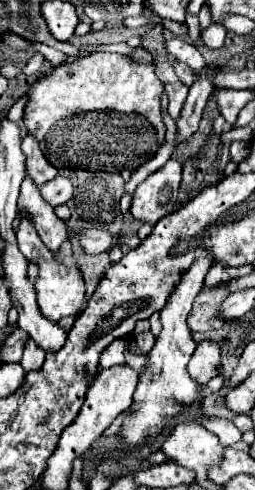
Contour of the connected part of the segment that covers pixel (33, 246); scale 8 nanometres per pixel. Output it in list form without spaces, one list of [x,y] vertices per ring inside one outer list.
[[[21,217],[21,225],[17,229],[17,245],[19,245],[19,251],[27,257],[27,261],[35,261],[39,265],[39,279],[35,283],[35,289],[37,289],[37,305],[39,305],[41,313],[53,323],[57,323],[63,317],[81,313],[83,307],[85,307],[85,283],[83,283],[83,277],[81,277],[81,271],[77,267],[63,265],[43,245],[43,241],[35,233],[35,225],[29,217]]]

